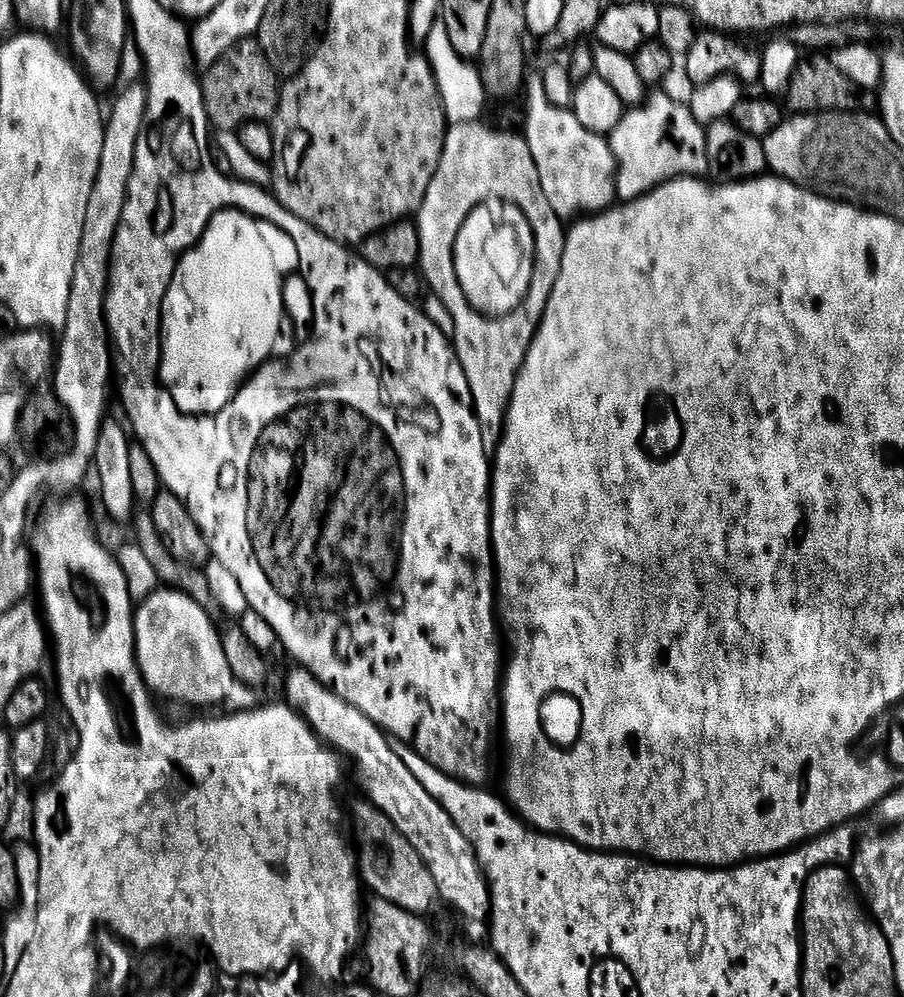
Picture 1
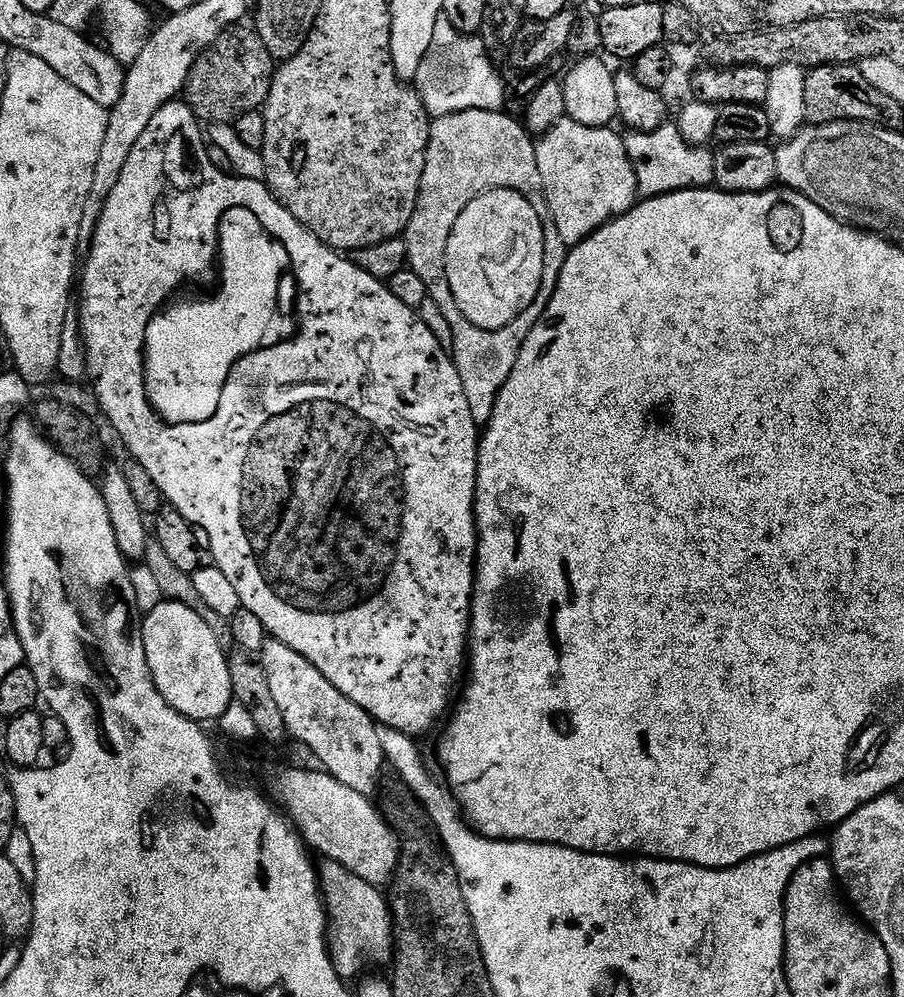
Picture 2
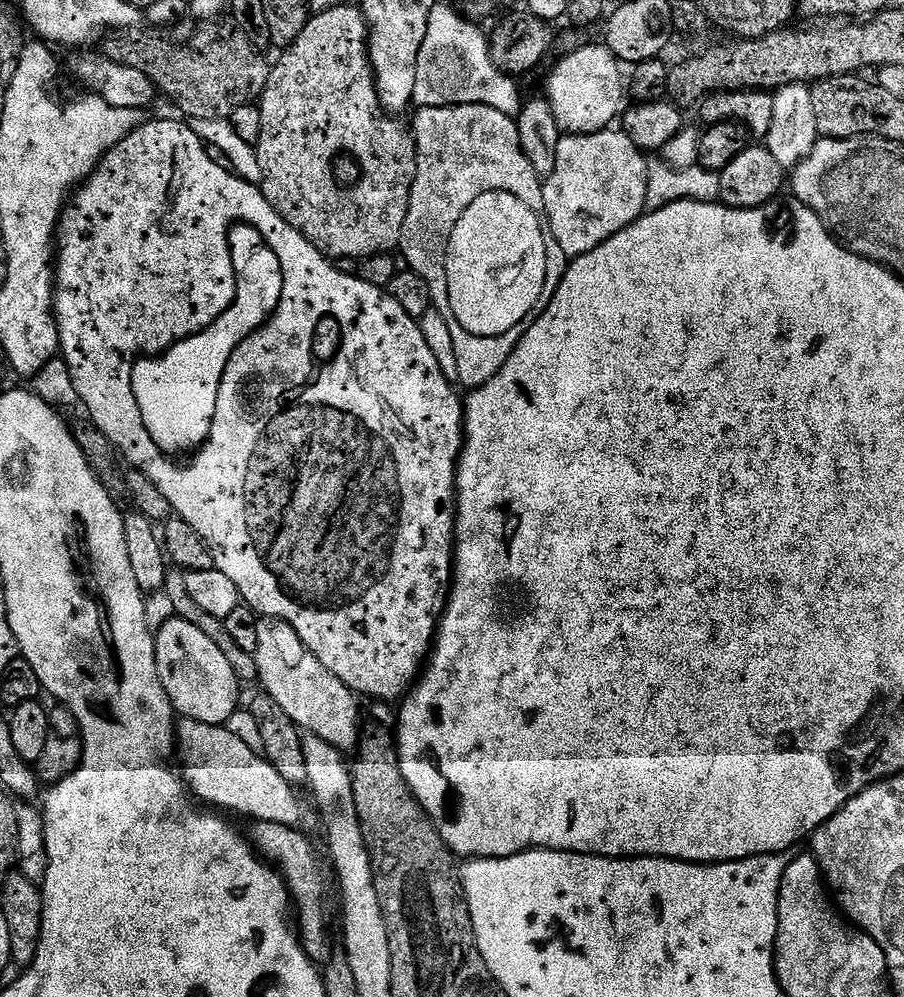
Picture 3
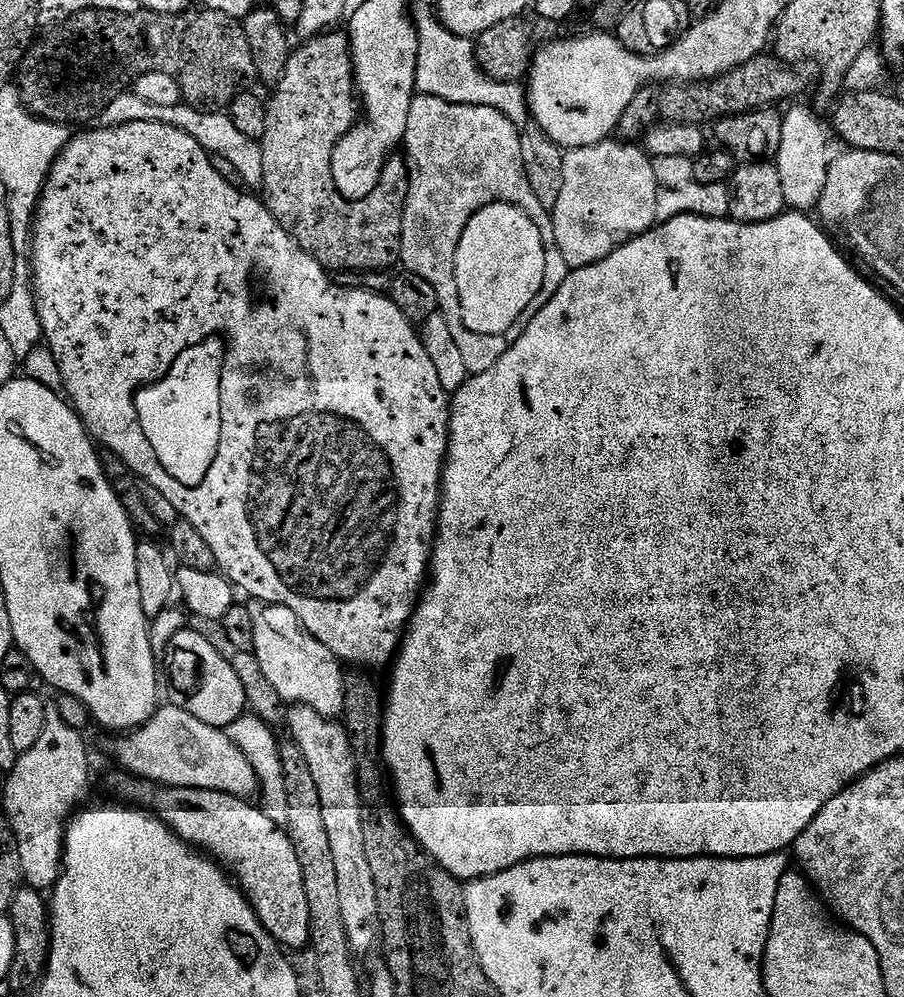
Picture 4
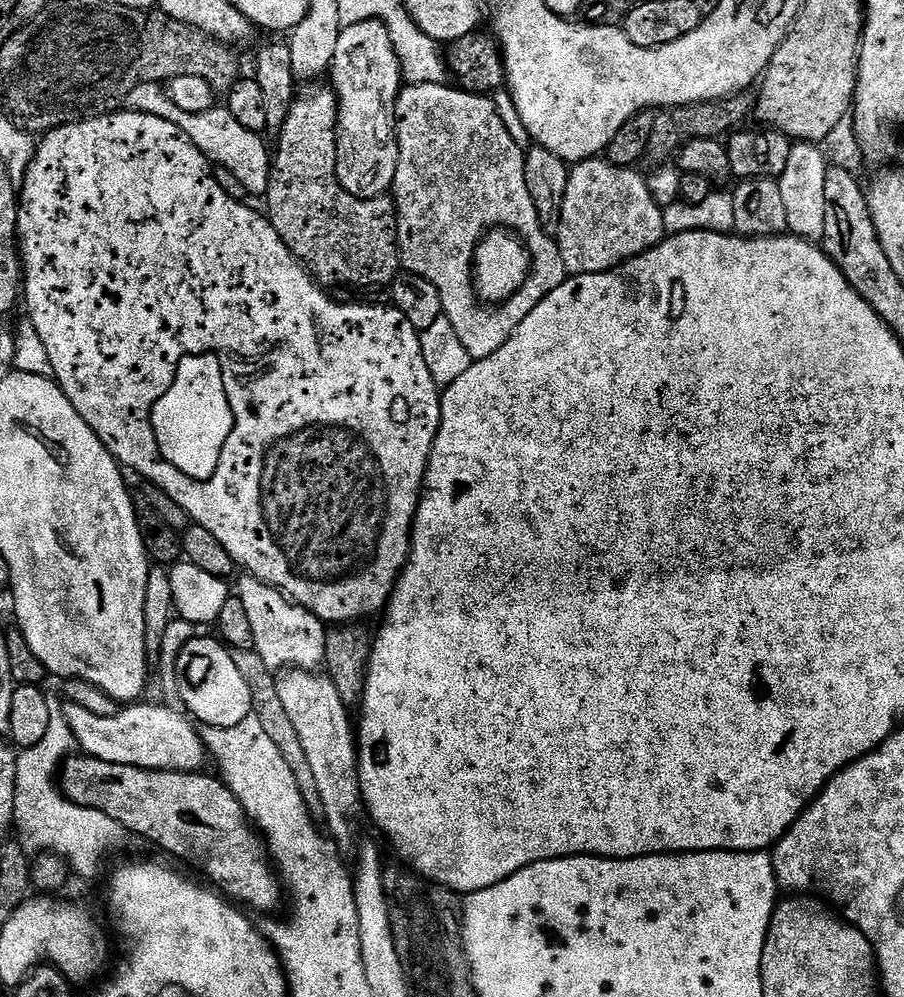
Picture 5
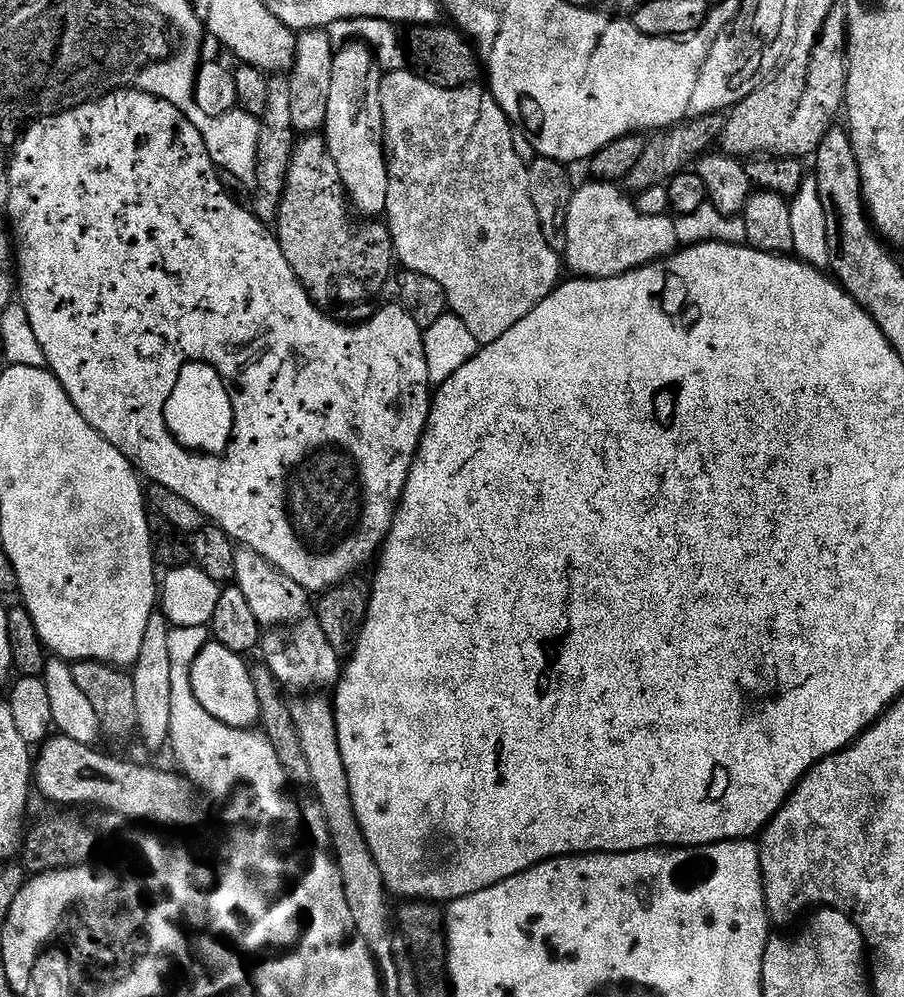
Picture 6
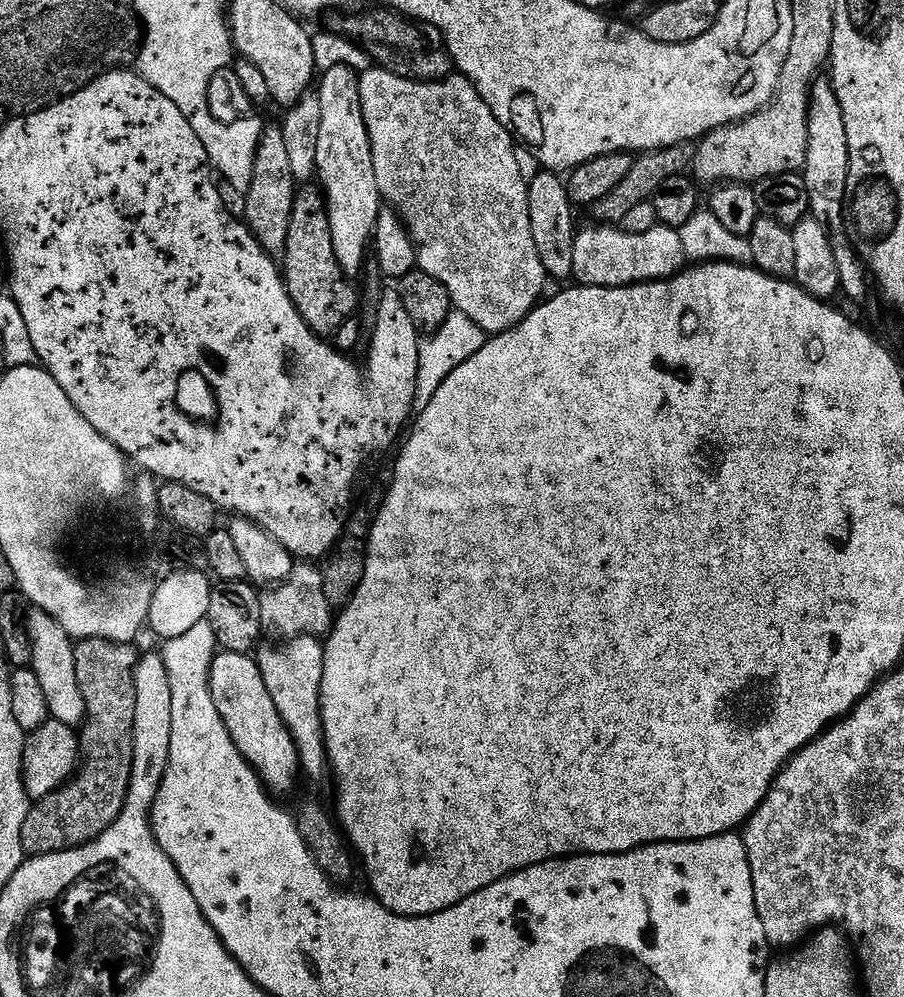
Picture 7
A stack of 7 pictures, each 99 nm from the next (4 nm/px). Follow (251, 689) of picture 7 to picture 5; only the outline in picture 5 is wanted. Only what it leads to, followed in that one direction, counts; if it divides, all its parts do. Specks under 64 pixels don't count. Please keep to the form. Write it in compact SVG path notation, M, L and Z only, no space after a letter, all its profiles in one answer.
M216 638L191 640L182 650L182 654L178 654L175 695L180 696L187 715L193 721L209 728L238 726L238 722L252 716L250 690L246 681L242 679L238 666L234 666L231 651Z

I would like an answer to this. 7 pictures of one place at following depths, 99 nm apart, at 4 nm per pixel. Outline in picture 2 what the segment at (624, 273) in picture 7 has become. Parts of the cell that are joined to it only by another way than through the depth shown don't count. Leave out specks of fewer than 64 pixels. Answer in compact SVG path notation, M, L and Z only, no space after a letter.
M565 118L536 140L538 174L542 178L544 200L548 203L547 215L552 216L555 235L560 236L562 242L569 246L581 244L603 224L624 216L638 203L636 175L624 145L624 136L612 131L611 127L591 128Z

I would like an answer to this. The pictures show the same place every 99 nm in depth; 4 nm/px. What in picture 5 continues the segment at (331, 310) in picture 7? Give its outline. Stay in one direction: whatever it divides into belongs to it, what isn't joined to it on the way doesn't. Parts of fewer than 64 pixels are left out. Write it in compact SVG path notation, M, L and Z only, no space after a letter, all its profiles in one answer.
M312 82L307 86L299 89L295 100L288 106L286 114L286 122L278 130L280 136L276 140L276 148L274 144L274 155L270 160L272 173L270 174L270 182L268 183L268 194L266 197L266 215L268 221L274 226L274 230L278 230L278 238L282 238L282 242L286 242L286 246L294 253L297 260L304 265L312 274L313 280L325 289L333 290L332 288L345 288L351 290L361 288L362 286L378 286L382 289L387 289L391 285L394 277L402 271L400 262L400 248L398 246L398 218L396 217L396 201L391 195L385 194L374 198L373 200L359 200L354 194L350 194L338 182L336 177L336 123L338 122L338 106L340 103L336 101L336 91L333 90L327 83Z

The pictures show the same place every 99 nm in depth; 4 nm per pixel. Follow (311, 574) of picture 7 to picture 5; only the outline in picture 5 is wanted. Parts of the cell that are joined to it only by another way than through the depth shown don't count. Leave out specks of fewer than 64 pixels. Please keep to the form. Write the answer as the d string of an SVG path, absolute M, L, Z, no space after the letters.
M316 670L285 671L278 679L278 694L302 742L302 750L306 750L310 770L314 770L314 782L318 782L320 801L324 806L323 819L328 820L327 831L341 849L347 850L357 839L352 815L362 808L360 775L356 769L358 736L354 731L353 717L352 720L348 717L350 708L343 704L331 677L320 674Z

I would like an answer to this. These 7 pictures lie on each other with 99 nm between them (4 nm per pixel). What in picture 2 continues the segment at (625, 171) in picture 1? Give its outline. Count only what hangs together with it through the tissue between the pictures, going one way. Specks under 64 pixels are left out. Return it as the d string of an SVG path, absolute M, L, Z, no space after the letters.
M666 122L653 132L629 131L624 145L636 175L636 191L641 197L665 196L687 188L707 188L716 183L716 157L707 147L696 148L682 138L675 123Z

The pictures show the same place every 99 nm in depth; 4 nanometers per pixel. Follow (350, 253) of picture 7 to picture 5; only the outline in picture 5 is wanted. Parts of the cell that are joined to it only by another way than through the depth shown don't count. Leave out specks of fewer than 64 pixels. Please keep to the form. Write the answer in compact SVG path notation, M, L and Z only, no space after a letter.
M363 20L341 29L331 64L331 76L330 87L336 91L336 101L340 103L336 123L336 177L343 188L359 200L373 200L391 189L398 170L396 100L400 96L402 79L398 54L383 21Z

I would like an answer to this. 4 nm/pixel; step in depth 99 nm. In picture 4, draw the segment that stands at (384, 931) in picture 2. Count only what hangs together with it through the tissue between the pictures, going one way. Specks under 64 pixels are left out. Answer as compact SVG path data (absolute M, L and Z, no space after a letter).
M123 770L117 773L112 780L112 788L124 799L121 801L151 810L178 838L211 856L227 869L252 903L252 909L264 929L278 941L281 948L309 947L310 902L307 901L302 865L298 862L294 842L273 816L263 807L255 808L251 799L242 796L231 796L218 790L166 788Z

